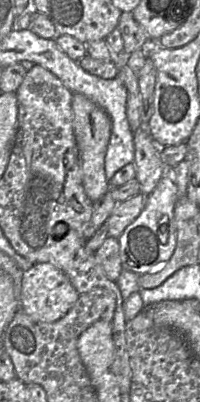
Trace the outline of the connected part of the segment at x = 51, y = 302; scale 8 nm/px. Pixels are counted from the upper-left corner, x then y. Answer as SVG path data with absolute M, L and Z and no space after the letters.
M36 263L23 272L19 309L35 321L51 323L62 318L74 305L79 295L63 272L49 263Z

